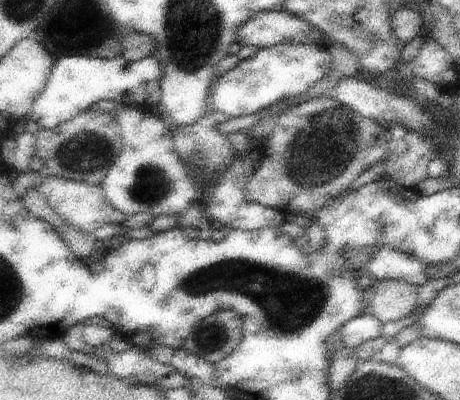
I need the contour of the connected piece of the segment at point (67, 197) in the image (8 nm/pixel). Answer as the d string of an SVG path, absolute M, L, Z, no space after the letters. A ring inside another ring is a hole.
M44 172L38 190L46 197L50 206L52 206L61 217L64 217L68 223L86 232L92 232L100 228L100 226L111 222L122 224L126 217L123 212L120 212L120 210L114 207L105 197L101 185L65 179L64 177Z

